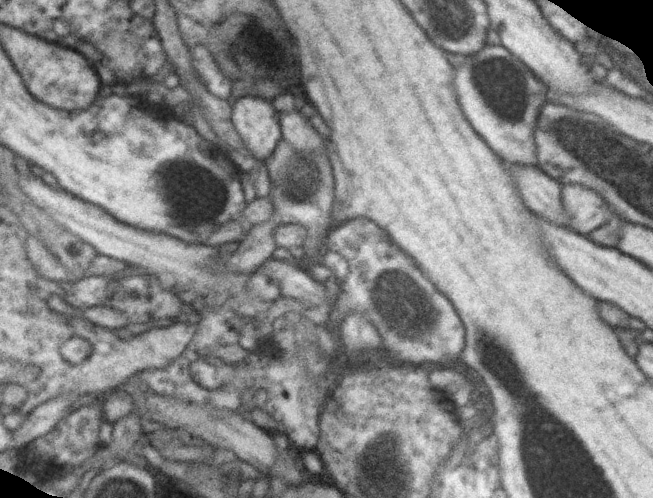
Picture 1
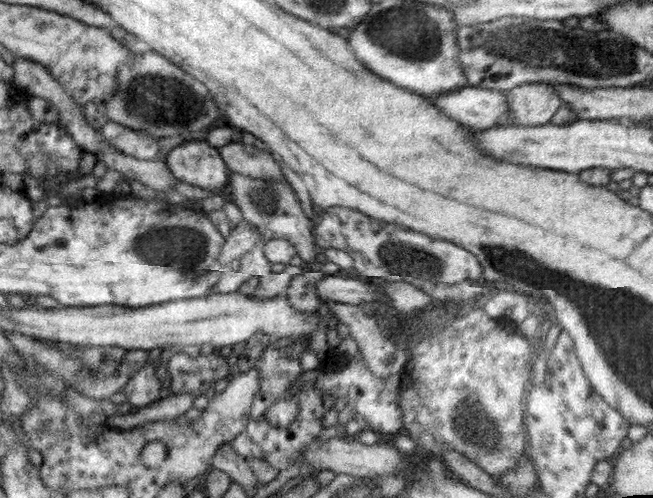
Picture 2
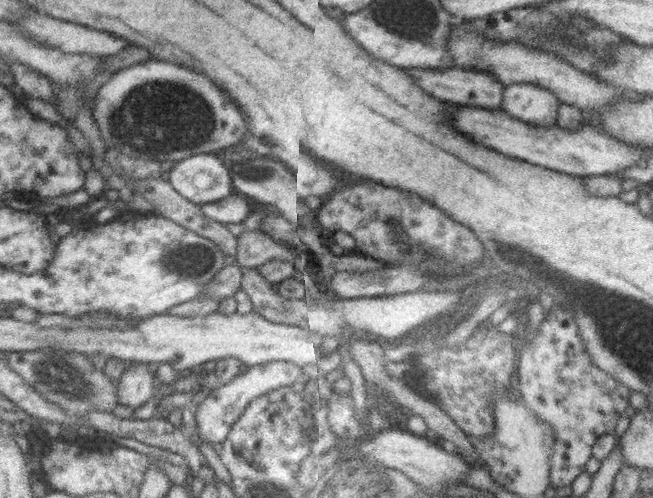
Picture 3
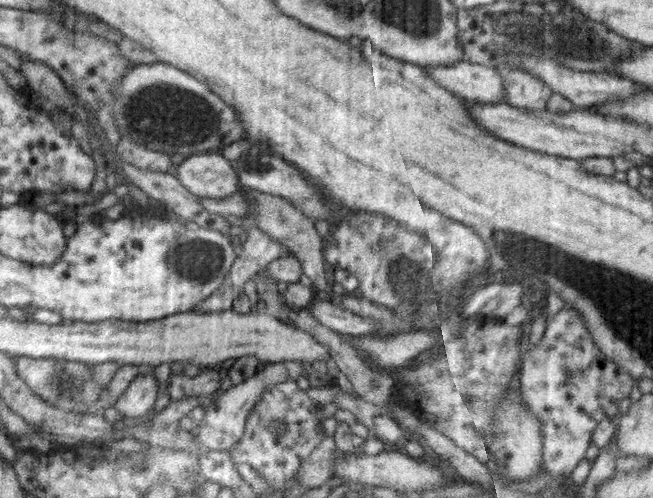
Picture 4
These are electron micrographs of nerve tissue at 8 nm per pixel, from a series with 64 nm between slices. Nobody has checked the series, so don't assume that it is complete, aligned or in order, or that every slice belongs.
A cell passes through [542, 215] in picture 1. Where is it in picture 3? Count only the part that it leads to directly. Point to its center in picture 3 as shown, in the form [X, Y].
[460, 88]

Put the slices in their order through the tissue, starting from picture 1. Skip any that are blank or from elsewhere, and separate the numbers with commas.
1, 2, 4, 3

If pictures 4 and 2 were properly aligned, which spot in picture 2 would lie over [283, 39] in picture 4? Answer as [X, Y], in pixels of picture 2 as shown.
[263, 24]

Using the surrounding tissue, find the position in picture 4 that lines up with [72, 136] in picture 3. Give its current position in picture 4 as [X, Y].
[77, 128]

